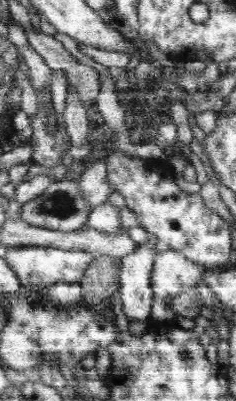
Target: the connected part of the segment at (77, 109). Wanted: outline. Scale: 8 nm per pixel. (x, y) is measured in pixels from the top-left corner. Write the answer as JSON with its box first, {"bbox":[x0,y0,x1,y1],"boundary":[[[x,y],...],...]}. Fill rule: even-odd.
{"bbox":[63,93,90,147],"boundary":[[[67,93],[66,109],[63,115],[63,122],[69,140],[70,146],[82,147],[88,144],[88,135],[90,124],[88,123],[88,114],[83,102],[78,99],[76,93]]]}

